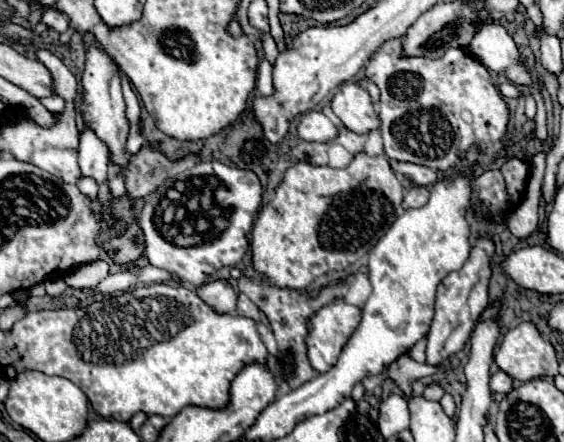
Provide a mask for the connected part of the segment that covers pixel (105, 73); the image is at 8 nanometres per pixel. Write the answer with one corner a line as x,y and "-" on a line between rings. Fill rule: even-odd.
93,41
93,45
85,53
85,69
81,73
81,115
91,127
91,131
101,139
101,143
109,149
109,163
117,167
125,167
129,161
129,153
125,149
127,135
129,135
129,121
125,115
125,101
121,93
121,73
119,65
113,61
113,57
101,47
99,41

